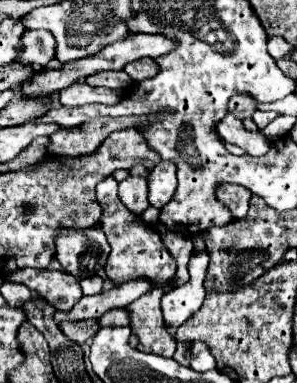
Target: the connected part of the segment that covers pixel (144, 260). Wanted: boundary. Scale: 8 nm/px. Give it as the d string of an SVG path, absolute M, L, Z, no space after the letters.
M109 176L97 184L97 202L103 208L103 218L101 218L99 226L105 230L107 242L111 246L111 254L105 264L107 276L115 284L123 284L131 278L149 278L153 282L153 286L167 284L175 276L175 270L177 270L175 260L169 254L169 250L165 248L165 244L161 242L161 236L157 232L153 232L153 228L145 226L145 222L139 216L125 210L125 206L121 204L121 200L117 196L117 180L113 176Z

